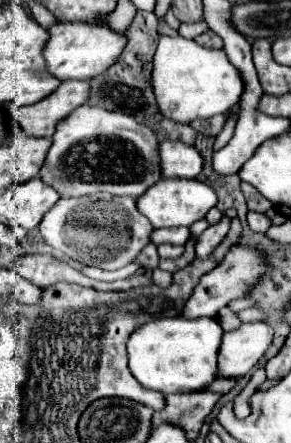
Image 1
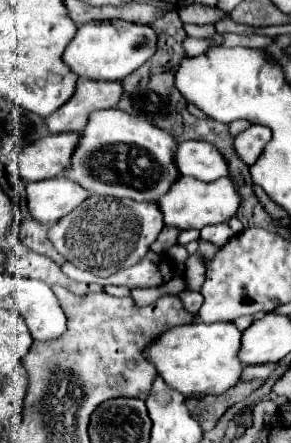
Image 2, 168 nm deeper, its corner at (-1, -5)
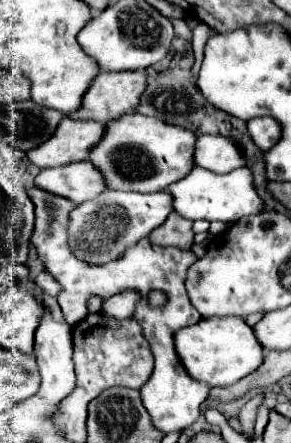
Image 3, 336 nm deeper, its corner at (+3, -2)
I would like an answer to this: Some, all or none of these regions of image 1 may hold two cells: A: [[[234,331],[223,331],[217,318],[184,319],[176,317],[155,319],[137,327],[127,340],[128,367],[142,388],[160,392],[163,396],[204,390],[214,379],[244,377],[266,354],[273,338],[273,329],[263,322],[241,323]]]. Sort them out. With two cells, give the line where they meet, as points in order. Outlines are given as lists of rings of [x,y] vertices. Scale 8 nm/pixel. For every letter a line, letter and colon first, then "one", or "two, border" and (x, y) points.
A: two, border (225, 332), (221, 336), (217, 351), (217, 377)

